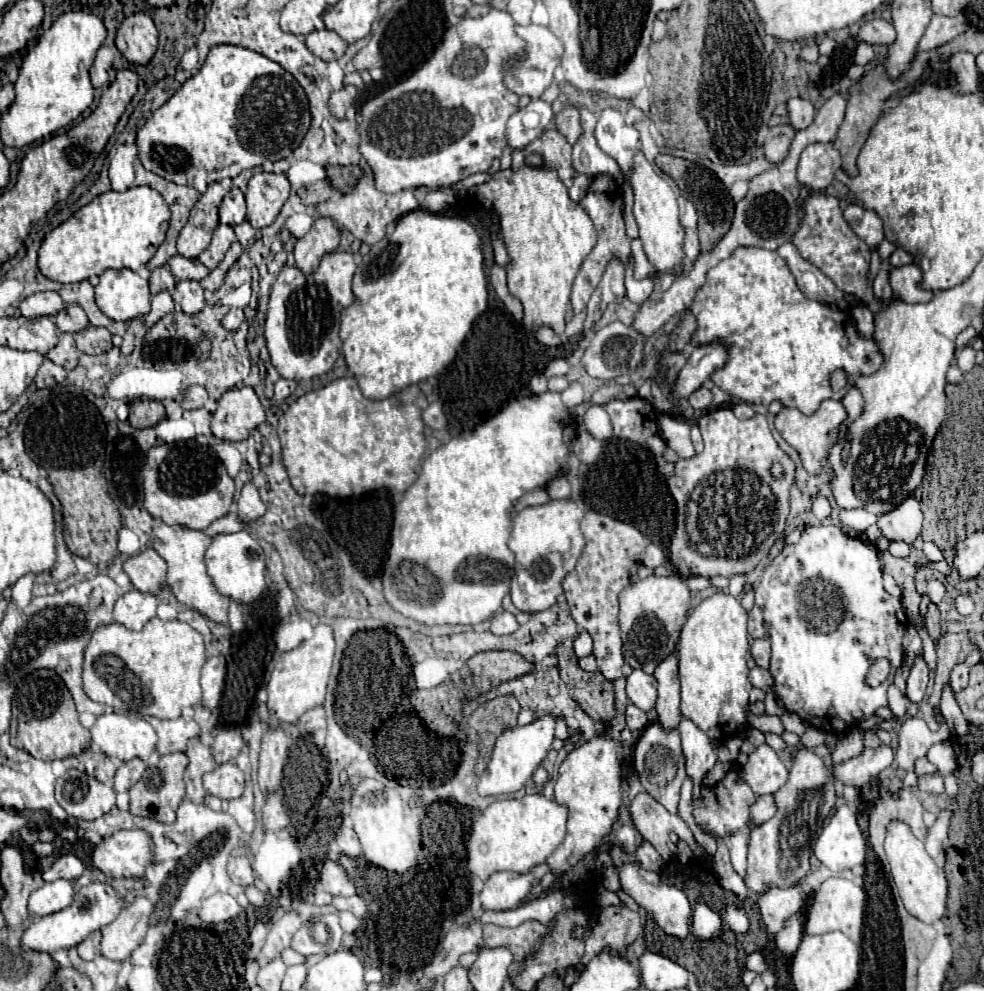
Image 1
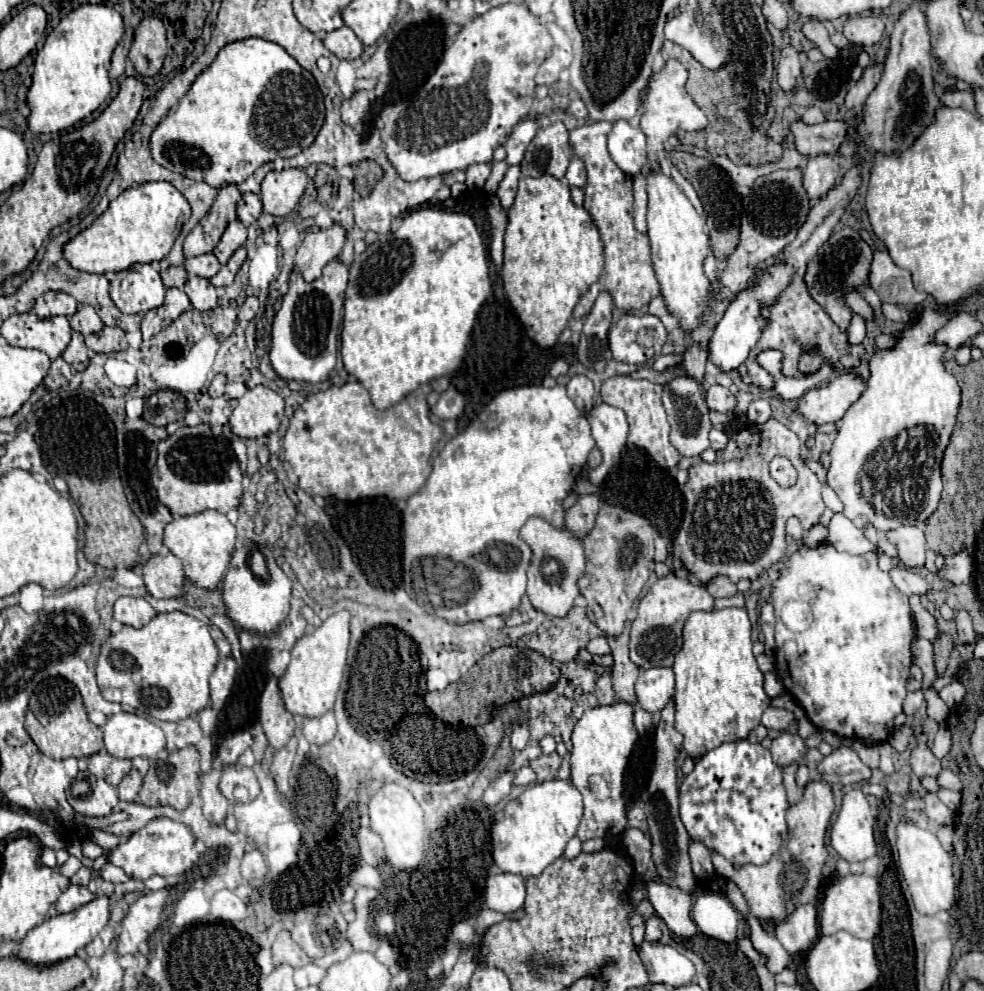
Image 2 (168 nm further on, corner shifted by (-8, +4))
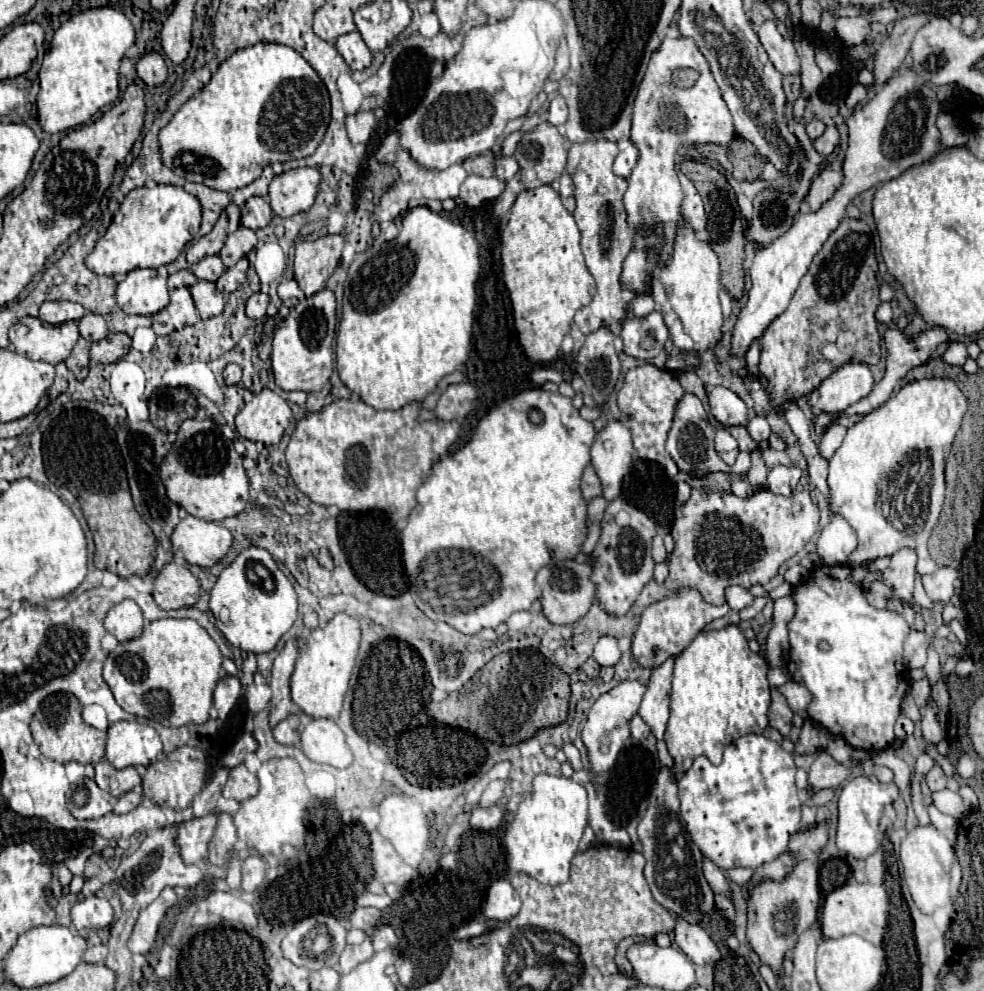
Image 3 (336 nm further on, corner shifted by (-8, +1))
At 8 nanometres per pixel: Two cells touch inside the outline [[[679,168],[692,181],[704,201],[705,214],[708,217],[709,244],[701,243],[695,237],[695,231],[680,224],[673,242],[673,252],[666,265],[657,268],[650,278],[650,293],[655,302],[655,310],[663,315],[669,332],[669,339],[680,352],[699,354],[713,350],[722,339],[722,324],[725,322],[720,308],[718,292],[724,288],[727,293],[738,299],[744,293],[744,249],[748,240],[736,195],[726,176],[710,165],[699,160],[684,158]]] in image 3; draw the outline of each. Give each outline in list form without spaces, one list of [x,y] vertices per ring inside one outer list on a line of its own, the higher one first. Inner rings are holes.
[[[684,158],[680,161],[679,168],[684,175],[692,181],[692,184],[698,190],[700,198],[704,201],[705,214],[708,217],[708,233],[710,233],[711,249],[714,250],[719,259],[721,270],[721,288],[724,288],[727,293],[738,299],[744,293],[744,259],[746,257],[744,249],[748,240],[745,236],[745,228],[741,213],[736,202],[736,195],[730,184],[728,184],[726,176],[717,169],[713,169],[710,165],[704,164],[699,160]]]
[[[680,224],[673,242],[672,256],[664,267],[654,270],[650,282],[655,310],[662,313],[669,339],[680,352],[699,354],[713,350],[723,337],[722,324],[725,319],[718,298],[721,290],[719,259],[711,245],[701,243],[692,228]]]

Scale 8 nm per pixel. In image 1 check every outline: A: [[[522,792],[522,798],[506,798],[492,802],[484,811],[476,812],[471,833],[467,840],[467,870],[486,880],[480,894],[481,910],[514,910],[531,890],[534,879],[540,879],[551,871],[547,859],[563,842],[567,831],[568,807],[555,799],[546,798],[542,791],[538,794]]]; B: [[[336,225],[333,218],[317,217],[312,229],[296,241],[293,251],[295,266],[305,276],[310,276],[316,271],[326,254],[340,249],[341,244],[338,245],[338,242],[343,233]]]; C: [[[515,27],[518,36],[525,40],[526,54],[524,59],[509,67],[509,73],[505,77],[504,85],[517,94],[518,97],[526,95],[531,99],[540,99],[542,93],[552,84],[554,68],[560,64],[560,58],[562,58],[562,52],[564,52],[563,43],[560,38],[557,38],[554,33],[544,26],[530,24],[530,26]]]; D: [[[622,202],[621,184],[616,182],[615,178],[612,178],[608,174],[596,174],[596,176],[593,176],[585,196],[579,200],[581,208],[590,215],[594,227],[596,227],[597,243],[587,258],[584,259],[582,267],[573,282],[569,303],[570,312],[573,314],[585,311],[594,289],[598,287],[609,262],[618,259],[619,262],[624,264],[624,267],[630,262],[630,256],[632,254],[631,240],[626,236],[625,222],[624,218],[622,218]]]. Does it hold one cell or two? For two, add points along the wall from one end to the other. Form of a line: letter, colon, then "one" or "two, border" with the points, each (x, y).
A: two, border (546, 863), (535, 865), (526, 873), (509, 870), (495, 871), (486, 880)
B: one
C: one
D: one

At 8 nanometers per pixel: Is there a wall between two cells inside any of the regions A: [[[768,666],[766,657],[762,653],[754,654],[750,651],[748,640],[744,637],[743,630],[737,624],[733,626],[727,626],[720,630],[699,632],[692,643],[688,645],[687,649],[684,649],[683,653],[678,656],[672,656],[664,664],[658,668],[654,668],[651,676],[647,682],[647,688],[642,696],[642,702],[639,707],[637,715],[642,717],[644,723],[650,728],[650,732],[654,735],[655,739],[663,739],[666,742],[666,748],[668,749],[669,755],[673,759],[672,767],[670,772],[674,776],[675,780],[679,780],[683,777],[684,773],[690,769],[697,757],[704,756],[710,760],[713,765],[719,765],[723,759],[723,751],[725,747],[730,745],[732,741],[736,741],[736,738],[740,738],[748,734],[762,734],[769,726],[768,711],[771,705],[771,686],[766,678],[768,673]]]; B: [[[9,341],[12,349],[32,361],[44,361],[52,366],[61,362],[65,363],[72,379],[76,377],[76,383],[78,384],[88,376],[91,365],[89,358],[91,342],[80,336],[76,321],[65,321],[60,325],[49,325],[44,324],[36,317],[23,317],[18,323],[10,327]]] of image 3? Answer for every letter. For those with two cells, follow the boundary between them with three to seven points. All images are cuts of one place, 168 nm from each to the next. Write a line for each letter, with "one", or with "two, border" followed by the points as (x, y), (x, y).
A: two, border (676, 656), (670, 679), (669, 710), (663, 738)
B: two, border (81, 336), (77, 339), (63, 362)

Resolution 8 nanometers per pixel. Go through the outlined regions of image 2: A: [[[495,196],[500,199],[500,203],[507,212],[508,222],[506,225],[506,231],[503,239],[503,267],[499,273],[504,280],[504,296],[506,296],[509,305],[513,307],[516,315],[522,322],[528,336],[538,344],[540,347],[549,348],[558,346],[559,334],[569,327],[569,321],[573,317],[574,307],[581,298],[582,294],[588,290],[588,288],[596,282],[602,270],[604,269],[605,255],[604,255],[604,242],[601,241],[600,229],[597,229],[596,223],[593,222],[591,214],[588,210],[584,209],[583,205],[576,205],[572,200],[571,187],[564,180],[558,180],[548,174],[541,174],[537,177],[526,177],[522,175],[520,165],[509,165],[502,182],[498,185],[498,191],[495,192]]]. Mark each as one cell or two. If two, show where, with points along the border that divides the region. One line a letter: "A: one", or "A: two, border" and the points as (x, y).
A: two, border (521, 174), (515, 194), (508, 213)

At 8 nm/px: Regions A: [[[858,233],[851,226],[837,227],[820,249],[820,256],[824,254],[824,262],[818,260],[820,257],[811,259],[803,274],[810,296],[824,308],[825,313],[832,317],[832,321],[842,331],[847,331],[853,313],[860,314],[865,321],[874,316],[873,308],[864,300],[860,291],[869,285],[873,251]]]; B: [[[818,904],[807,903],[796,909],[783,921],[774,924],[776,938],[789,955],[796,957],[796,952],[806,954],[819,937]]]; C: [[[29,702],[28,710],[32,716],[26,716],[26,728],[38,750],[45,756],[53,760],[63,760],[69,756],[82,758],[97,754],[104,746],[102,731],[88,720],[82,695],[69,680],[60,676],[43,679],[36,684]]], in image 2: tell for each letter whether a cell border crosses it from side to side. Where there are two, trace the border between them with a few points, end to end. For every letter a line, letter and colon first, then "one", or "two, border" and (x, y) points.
A: two, border (859, 290), (857, 288), (851, 289), (840, 298), (852, 313)
B: one
C: one

